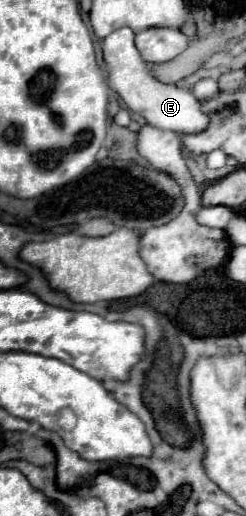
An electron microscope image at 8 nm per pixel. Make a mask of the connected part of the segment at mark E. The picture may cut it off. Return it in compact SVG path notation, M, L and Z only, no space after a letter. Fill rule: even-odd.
M120 27L114 33L110 33L108 37L104 37L102 55L104 55L106 69L108 69L110 89L114 93L118 93L118 97L124 101L124 105L128 109L142 115L150 125L174 131L178 135L180 133L200 133L208 127L208 117L200 111L198 99L188 89L182 89L176 85L162 85L160 81L156 81L150 75L146 61L142 59L140 51L134 43L134 31L130 27Z

